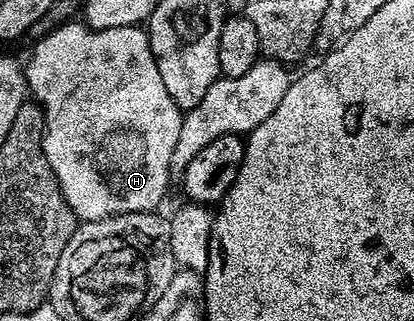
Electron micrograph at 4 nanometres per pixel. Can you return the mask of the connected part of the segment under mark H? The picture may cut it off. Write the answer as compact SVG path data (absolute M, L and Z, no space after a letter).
M83 21L68 22L57 30L52 30L32 50L28 58L28 66L23 67L26 90L35 101L40 103L44 111L44 155L50 164L54 176L60 185L62 196L66 204L76 213L80 222L93 222L109 218L115 214L129 214L130 212L152 212L164 198L168 190L168 178L172 168L174 146L178 144L178 132L182 132L184 114L170 100L170 92L166 92L166 84L162 84L162 75L158 73L158 64L154 60L154 52L148 43L148 35L139 25L119 26L105 30L93 30Z

